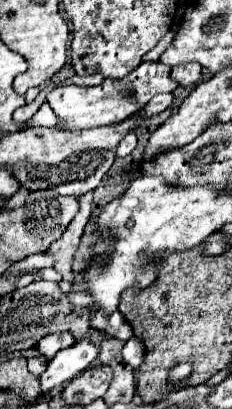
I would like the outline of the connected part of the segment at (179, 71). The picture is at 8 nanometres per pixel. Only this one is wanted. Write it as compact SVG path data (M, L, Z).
M186 62L172 68L172 78L180 82L180 86L194 86L202 76L202 66L198 62Z

